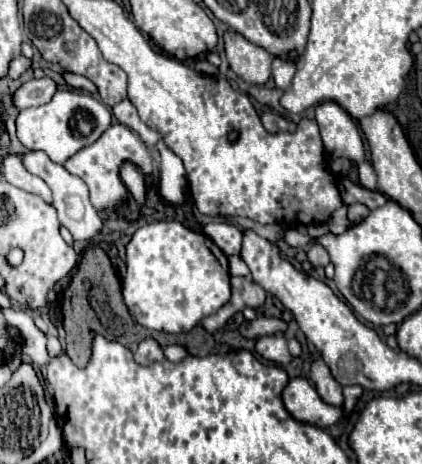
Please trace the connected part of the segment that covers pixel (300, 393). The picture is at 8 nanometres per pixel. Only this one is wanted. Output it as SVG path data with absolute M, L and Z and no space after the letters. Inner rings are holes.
M302 376L290 378L288 386L284 386L284 406L288 406L288 412L298 422L312 422L312 426L332 426L340 420L342 408L334 408L316 394L314 386Z

